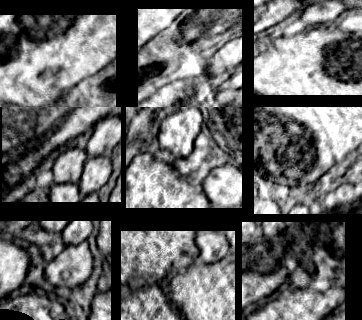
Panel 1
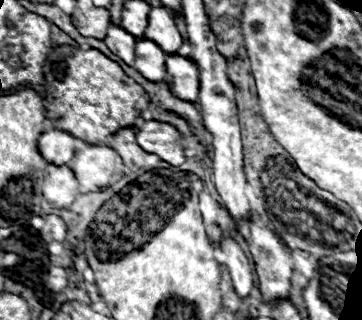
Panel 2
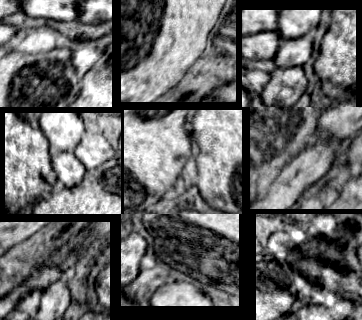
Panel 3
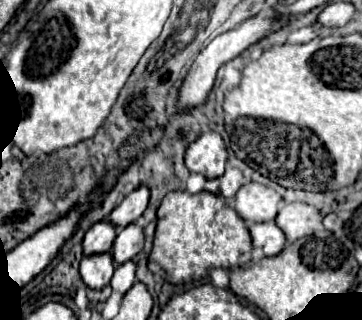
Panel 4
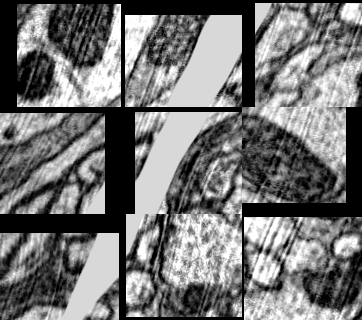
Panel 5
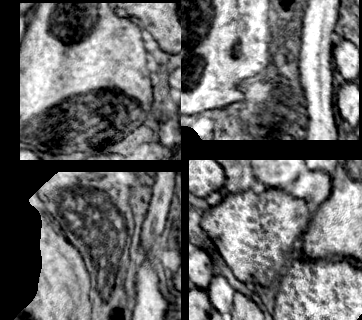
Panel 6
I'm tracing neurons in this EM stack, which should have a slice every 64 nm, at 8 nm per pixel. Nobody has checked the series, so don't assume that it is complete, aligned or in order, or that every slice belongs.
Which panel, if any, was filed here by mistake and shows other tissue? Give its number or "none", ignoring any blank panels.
none

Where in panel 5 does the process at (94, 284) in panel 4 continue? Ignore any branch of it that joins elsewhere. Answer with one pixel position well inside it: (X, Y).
(78, 254)

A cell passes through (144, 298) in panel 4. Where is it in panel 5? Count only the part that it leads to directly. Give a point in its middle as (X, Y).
(137, 286)

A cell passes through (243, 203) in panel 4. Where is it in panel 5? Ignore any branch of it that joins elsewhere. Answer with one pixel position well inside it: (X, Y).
(264, 226)

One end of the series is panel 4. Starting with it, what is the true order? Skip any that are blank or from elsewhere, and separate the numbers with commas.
4, 6, 1, 3, 2, 5

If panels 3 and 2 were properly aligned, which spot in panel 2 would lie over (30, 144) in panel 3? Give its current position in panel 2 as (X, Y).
(95, 125)

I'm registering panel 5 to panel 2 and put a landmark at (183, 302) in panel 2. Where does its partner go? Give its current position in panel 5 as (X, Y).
(357, 94)

